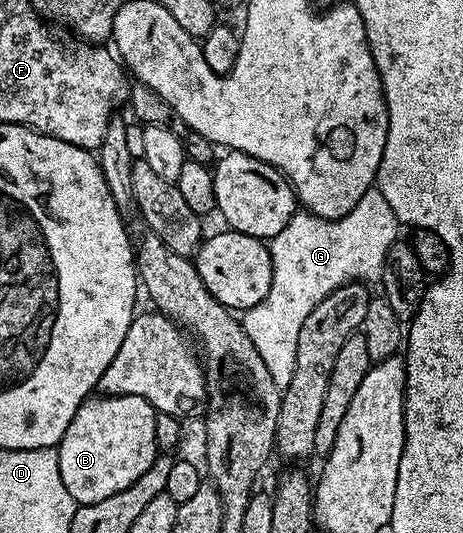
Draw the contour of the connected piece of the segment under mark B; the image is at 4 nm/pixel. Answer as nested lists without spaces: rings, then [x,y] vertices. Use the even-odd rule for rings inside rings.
[[[94,395],[82,402],[68,431],[64,431],[56,448],[59,471],[65,487],[78,505],[96,503],[124,491],[159,457],[156,441],[157,412],[140,395],[108,397]]]

